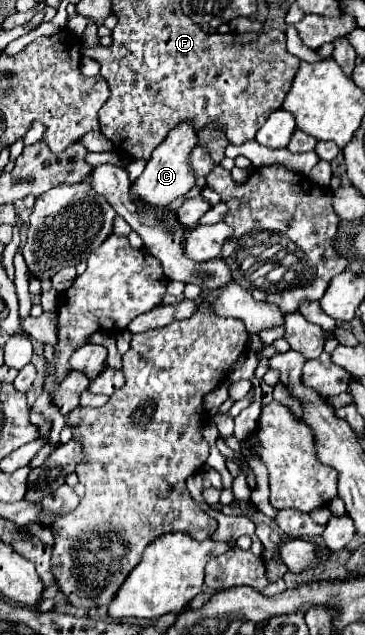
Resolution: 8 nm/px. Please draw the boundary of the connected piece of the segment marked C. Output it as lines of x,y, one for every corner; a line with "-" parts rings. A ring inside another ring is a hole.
188,121
176,125
168,133
164,143
160,143
160,147
154,149
144,173
134,181
134,185
130,189
132,197
136,201
142,201
144,205
164,207
164,205
170,205
178,195
188,193
196,185
196,177
192,175
192,167
188,167
190,153
196,145
198,145
198,131

